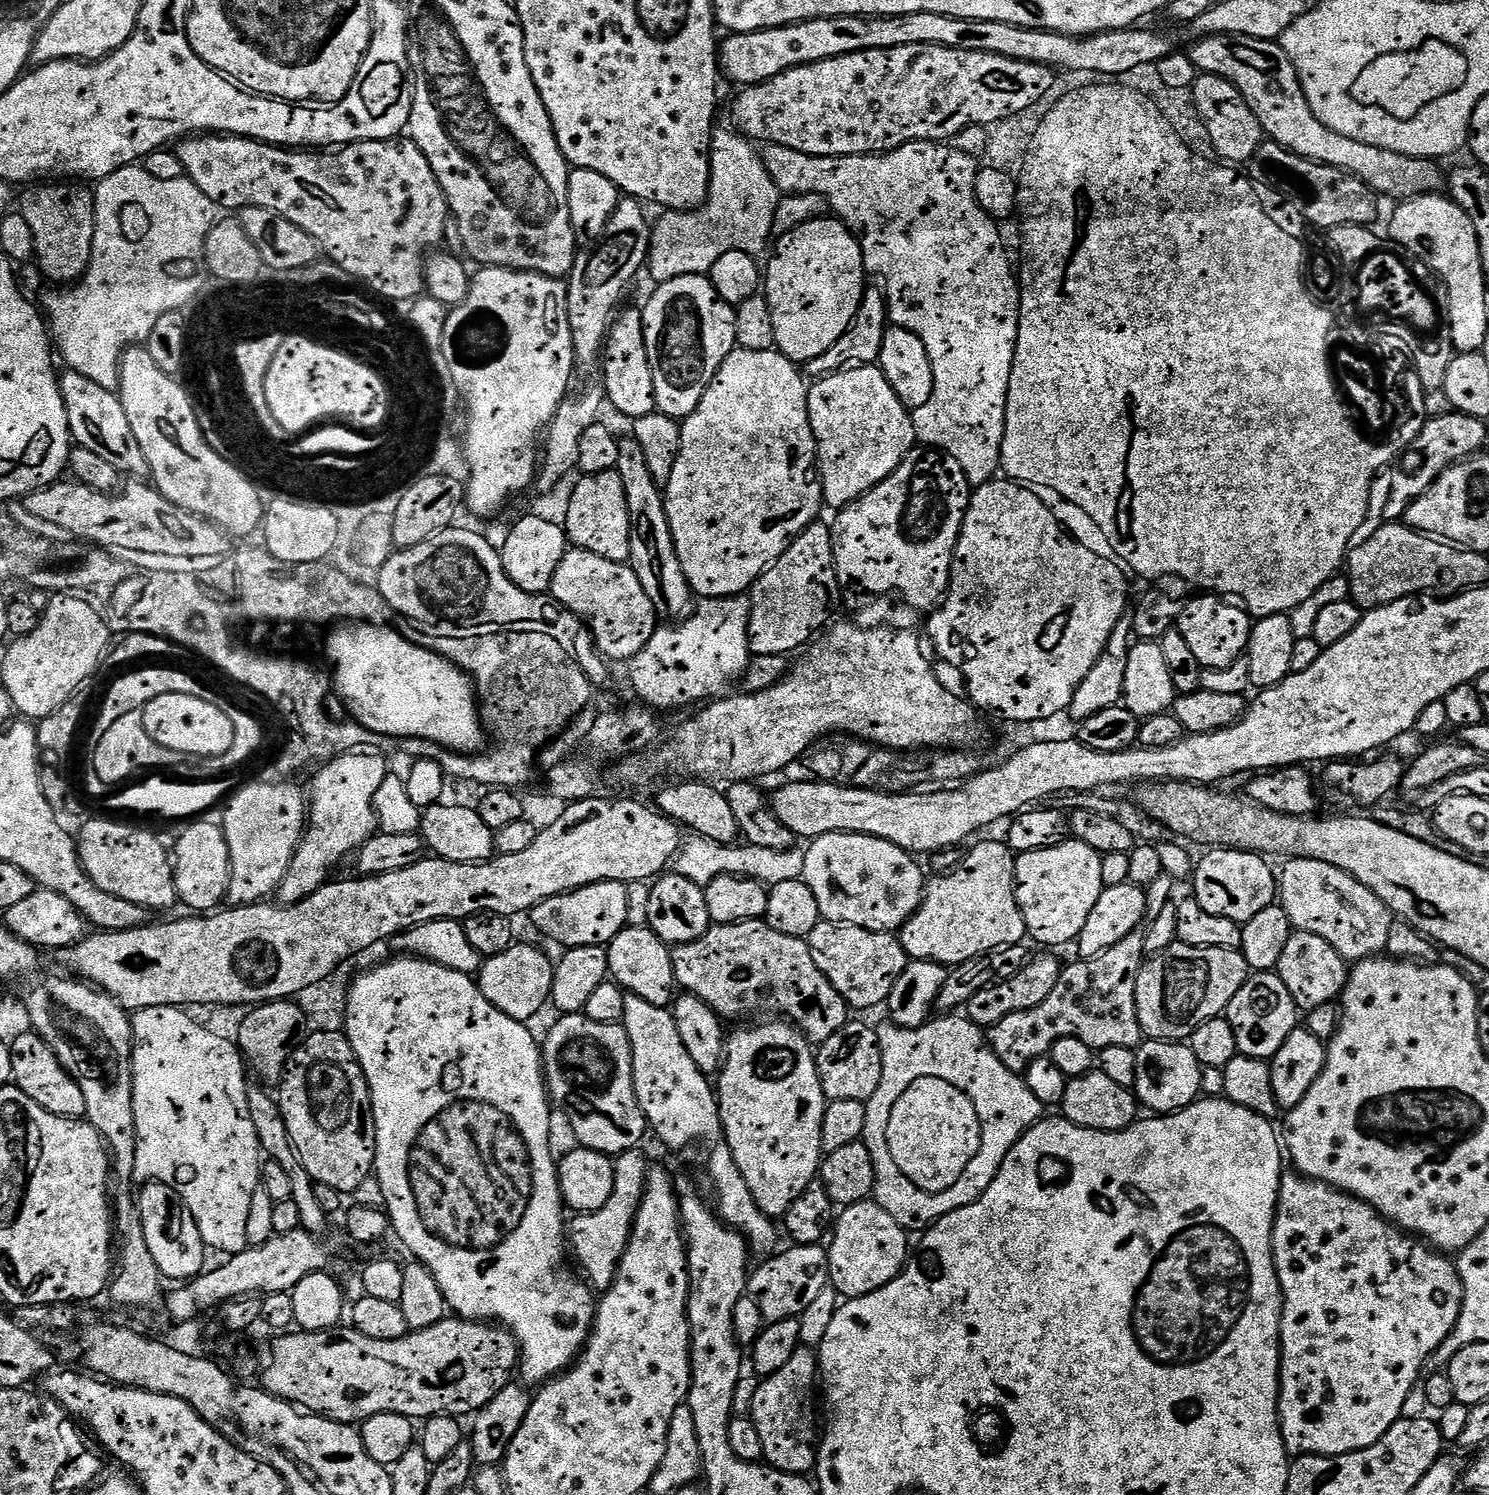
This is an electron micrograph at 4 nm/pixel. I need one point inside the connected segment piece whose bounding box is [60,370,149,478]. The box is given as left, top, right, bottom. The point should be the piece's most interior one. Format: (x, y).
(97, 420)

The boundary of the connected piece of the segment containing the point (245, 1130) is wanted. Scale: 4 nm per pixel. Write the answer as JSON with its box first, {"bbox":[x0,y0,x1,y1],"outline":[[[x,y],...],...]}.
{"bbox":[131,1006,262,1257],"outline":[[[150,1006],[149,1008],[141,1008],[131,1013],[132,1021],[132,1077],[134,1078],[134,1122],[136,1123],[136,1158],[134,1160],[134,1170],[136,1171],[135,1179],[140,1182],[155,1182],[158,1184],[169,1184],[174,1190],[178,1190],[178,1194],[182,1194],[182,1198],[186,1202],[186,1206],[190,1210],[190,1214],[194,1214],[194,1222],[198,1222],[198,1230],[202,1234],[205,1245],[209,1249],[212,1248],[216,1252],[224,1252],[225,1257],[233,1256],[239,1252],[245,1252],[250,1246],[246,1238],[246,1222],[250,1219],[250,1198],[254,1198],[256,1189],[261,1187],[260,1180],[260,1156],[262,1160],[262,1149],[260,1147],[260,1139],[258,1138],[258,1130],[254,1130],[254,1121],[250,1119],[250,1102],[248,1101],[249,1077],[244,1077],[246,1073],[246,1061],[240,1055],[240,1049],[235,1039],[219,1036],[216,1032],[211,1032],[208,1028],[203,1028],[198,1021],[192,1016],[187,1016],[184,1008],[171,1008],[170,1006]]]}

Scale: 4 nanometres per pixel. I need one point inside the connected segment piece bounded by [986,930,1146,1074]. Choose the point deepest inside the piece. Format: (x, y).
(1095, 1001)

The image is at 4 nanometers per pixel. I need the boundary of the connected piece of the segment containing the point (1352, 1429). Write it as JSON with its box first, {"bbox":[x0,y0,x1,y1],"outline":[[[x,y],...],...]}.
{"bbox":[1272,1170,1464,1458],"outline":[[[1295,1170],[1285,1171],[1280,1178],[1276,1221],[1272,1227],[1272,1257],[1276,1263],[1280,1295],[1284,1301],[1284,1311],[1280,1314],[1280,1433],[1284,1439],[1284,1449],[1289,1457],[1295,1458],[1308,1455],[1338,1456],[1374,1446],[1402,1417],[1402,1406],[1406,1406],[1410,1390],[1421,1383],[1422,1373],[1431,1361],[1434,1350],[1446,1342],[1458,1322],[1464,1291],[1455,1263],[1423,1239],[1397,1228],[1366,1201],[1312,1180],[1309,1176],[1301,1176]]]}

